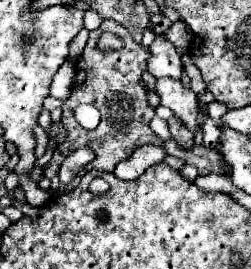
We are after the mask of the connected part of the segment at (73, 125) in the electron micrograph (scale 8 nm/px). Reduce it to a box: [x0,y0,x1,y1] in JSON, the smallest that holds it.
[45,20,163,192]

